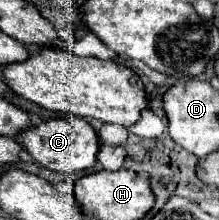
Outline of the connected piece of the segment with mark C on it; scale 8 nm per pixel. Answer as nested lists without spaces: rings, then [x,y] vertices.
[[[64,116],[64,118],[50,118],[40,122],[38,126],[30,126],[18,134],[20,144],[24,150],[44,168],[56,172],[78,172],[84,168],[92,168],[96,162],[98,152],[98,136],[94,128],[78,116]]]

